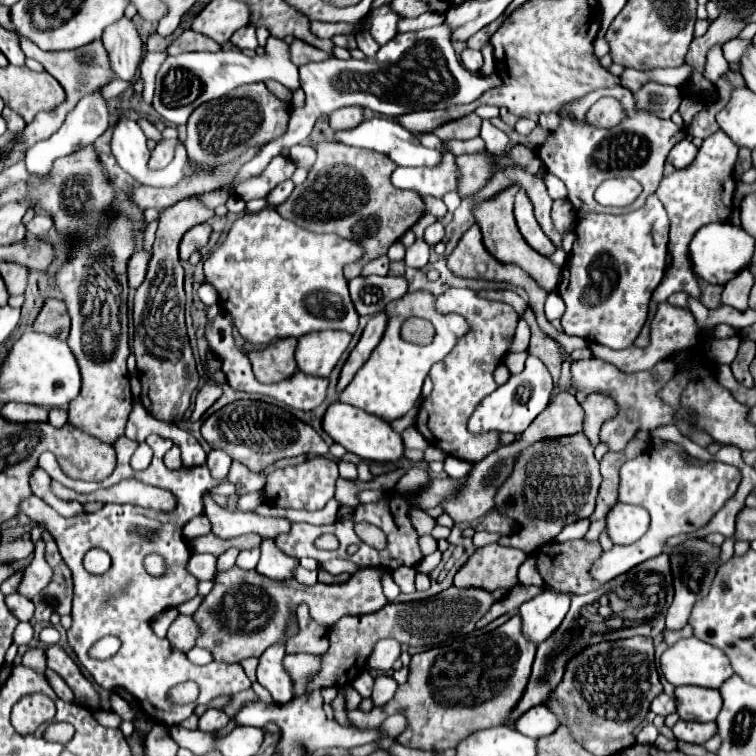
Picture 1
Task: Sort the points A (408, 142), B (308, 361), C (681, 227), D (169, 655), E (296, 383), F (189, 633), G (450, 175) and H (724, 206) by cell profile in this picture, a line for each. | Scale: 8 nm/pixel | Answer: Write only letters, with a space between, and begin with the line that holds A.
A
B
C H
D
E
F
G

